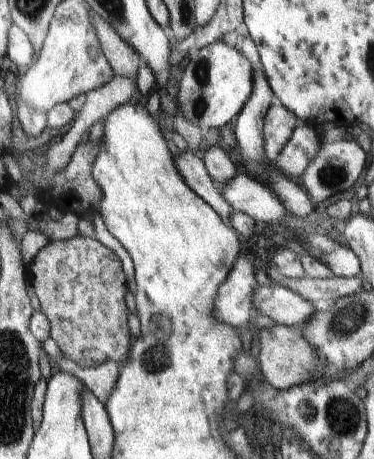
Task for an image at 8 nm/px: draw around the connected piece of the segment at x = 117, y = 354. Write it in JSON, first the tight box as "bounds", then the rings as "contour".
{"bounds":[27,235,133,368],"contour":[[[80,235],[70,240],[51,240],[30,261],[27,273],[40,310],[50,321],[50,337],[67,359],[86,368],[108,361],[119,365],[128,361],[133,337],[125,304],[127,278],[121,260],[112,250]]]}

